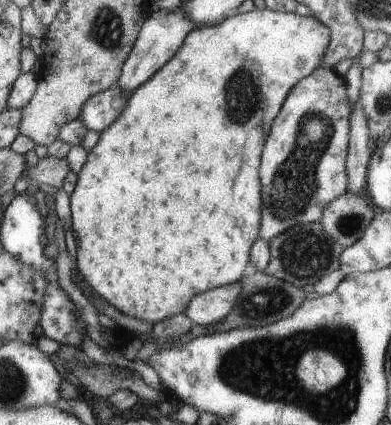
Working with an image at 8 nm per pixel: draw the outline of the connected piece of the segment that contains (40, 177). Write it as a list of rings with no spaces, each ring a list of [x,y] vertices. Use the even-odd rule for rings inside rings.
[[[45,156],[39,158],[35,165],[25,164],[21,177],[25,177],[29,182],[46,183],[61,188],[68,172],[69,165],[66,158],[55,159],[55,157]]]

